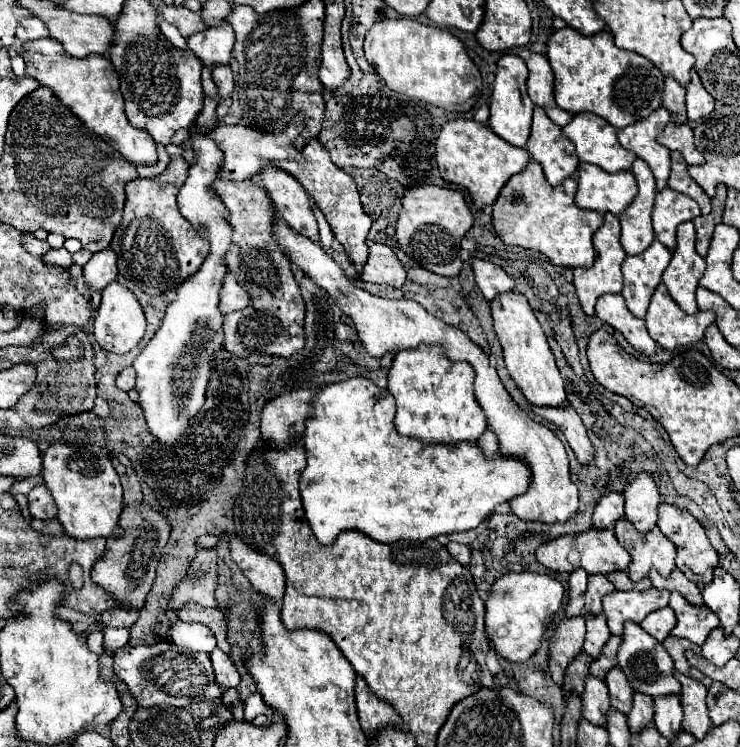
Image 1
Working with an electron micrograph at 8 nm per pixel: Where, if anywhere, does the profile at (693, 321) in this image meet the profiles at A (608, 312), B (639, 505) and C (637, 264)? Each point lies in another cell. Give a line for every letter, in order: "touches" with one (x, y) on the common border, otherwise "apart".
A: touches (649, 334)
B: apart
C: touches (650, 299)

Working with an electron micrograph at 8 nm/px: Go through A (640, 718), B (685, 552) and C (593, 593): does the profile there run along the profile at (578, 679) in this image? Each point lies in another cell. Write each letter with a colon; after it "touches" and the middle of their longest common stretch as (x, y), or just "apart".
A: apart
B: apart
C: apart

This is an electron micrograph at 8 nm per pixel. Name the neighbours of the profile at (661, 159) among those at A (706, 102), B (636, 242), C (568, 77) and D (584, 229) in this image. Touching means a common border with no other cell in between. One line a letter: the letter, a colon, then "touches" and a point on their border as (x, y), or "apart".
A: apart
B: touches (650, 170)
C: touches (640, 119)
D: apart

